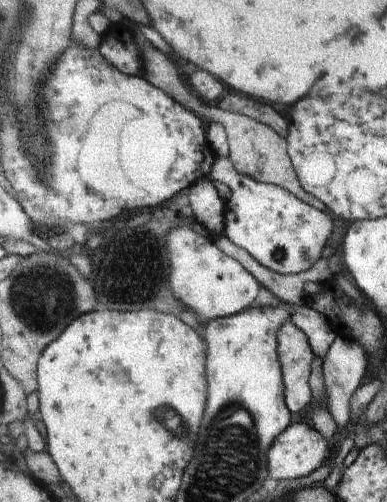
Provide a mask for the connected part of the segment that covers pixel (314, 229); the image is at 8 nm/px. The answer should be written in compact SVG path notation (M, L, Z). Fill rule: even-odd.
M217 159L214 165L210 179L219 181L231 190L231 197L225 201L226 204L226 229L225 235L238 247L246 249L254 259L256 259L262 266L276 271L281 275L291 275L294 273L301 273L302 271L310 269L314 266L316 259L320 257L320 251L332 231L332 221L328 219L328 214L312 209L309 204L298 200L290 191L285 188L259 183L252 177L241 175L237 168L233 165L232 160Z

